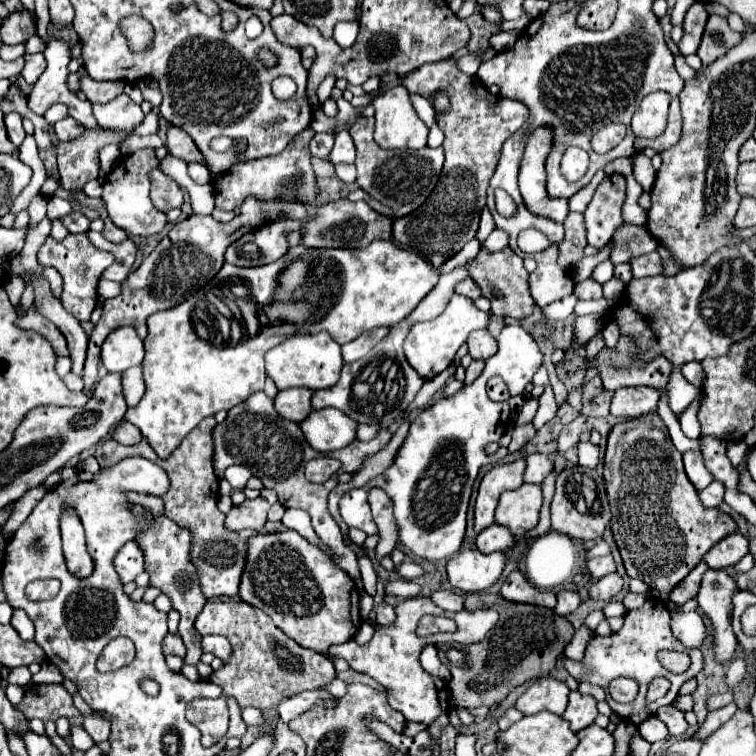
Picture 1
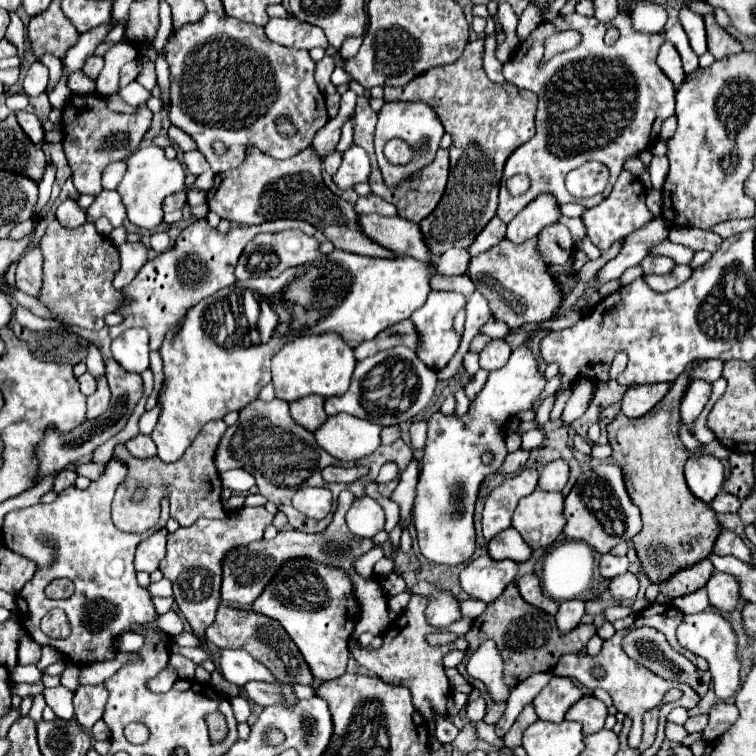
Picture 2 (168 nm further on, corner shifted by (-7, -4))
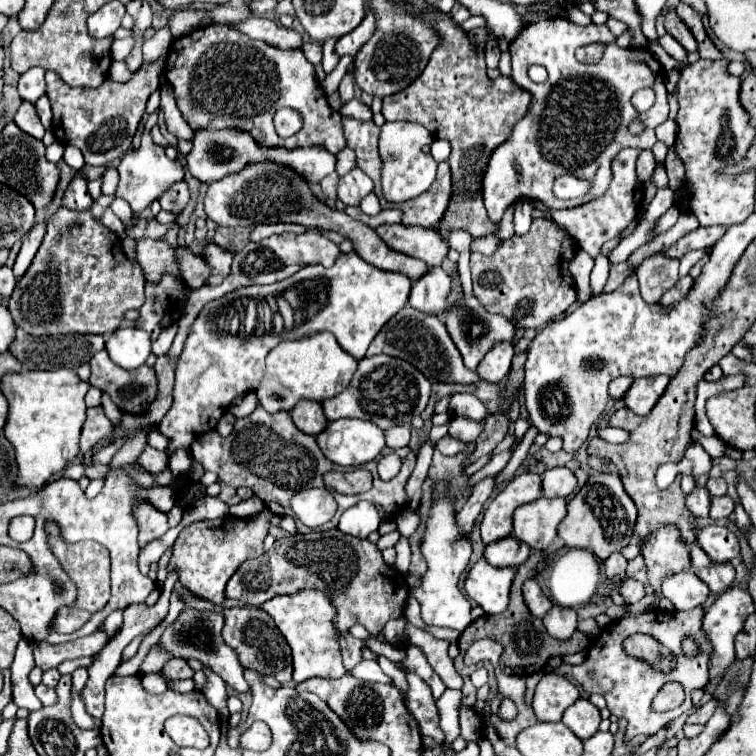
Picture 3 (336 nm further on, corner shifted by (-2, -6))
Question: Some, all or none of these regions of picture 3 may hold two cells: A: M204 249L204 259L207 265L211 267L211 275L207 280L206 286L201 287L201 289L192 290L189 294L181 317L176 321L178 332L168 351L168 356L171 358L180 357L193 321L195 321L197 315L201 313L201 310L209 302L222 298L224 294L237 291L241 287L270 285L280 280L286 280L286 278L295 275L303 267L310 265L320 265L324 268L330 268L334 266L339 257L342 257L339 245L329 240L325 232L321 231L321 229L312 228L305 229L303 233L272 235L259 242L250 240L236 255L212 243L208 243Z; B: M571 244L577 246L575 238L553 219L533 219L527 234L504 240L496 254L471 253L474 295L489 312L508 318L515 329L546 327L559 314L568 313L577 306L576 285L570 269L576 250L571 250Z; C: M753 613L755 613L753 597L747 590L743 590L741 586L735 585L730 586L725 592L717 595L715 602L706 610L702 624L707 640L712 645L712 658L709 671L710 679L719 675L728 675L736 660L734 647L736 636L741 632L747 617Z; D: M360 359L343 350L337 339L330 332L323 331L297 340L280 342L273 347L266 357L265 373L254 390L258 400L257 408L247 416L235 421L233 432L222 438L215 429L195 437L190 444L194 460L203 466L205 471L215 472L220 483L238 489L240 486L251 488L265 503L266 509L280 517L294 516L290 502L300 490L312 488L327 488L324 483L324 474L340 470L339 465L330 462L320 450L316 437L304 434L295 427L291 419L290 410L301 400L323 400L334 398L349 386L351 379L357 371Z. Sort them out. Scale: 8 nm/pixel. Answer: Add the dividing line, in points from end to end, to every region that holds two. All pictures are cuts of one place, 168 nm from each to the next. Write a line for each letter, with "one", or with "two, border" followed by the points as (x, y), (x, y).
A: two, border (234, 255), (228, 274), (218, 284), (207, 285)
B: one
C: one
D: two, border (258, 405), (261, 405), (270, 413), (282, 410), (289, 412)

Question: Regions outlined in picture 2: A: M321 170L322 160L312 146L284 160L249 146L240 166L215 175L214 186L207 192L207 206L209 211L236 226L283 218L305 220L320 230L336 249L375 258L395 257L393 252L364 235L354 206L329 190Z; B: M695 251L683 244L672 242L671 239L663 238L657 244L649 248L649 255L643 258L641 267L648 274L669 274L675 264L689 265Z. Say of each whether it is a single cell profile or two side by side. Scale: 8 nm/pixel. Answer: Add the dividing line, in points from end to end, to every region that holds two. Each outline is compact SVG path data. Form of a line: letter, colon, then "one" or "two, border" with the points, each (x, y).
A: one
B: two, border (649, 255), (663, 255), (669, 257), (675, 263)

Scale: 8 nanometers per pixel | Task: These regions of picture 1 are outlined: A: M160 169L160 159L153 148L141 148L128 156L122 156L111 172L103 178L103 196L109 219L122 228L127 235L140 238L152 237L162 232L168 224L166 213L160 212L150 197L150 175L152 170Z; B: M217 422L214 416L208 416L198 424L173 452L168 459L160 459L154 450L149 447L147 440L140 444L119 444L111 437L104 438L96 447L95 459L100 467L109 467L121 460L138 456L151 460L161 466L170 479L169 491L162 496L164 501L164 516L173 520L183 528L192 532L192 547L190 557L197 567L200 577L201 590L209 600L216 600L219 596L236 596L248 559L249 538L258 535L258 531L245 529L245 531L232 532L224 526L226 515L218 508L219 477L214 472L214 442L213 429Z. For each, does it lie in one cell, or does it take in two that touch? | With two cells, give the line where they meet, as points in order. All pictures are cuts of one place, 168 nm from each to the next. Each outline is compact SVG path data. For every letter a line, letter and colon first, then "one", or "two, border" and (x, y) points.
A: one
B: one

